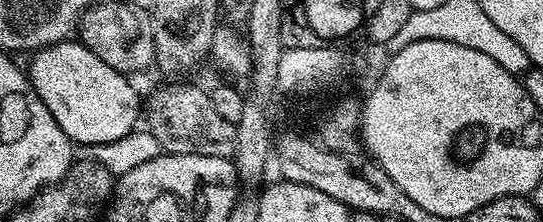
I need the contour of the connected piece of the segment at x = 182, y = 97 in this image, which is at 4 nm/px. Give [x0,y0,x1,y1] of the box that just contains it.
[145,85,237,158]

